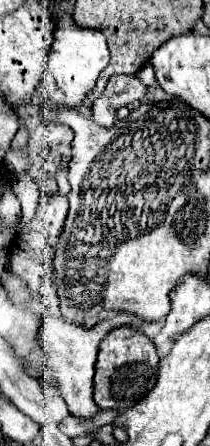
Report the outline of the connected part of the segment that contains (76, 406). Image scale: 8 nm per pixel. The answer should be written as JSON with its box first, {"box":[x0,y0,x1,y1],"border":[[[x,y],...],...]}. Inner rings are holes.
{"box":[39,312,145,418],"border":[[[121,312],[115,318],[97,322],[91,328],[81,328],[77,324],[65,322],[63,318],[53,318],[53,316],[43,318],[41,328],[39,328],[39,346],[45,352],[45,376],[57,384],[57,388],[73,416],[89,418],[95,412],[99,412],[97,404],[93,402],[93,374],[95,374],[99,344],[113,328],[121,328],[121,326],[134,323],[143,324],[145,321],[133,314]]]}

